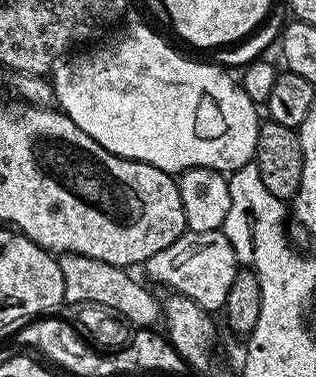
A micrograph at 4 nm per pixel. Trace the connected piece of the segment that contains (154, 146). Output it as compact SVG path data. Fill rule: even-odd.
M139 23L121 32L112 43L95 46L88 46L80 50L83 51L80 55L72 54L56 63L53 84L58 110L67 115L77 129L89 133L97 145L109 149L109 153L148 163L173 176L194 167L230 173L254 160L261 111L236 76L234 79L229 72L211 63L186 59L153 28Z

